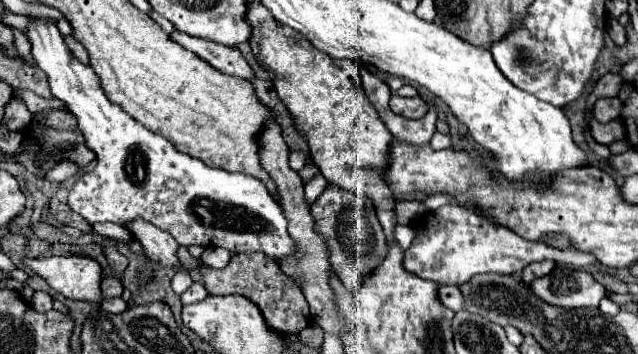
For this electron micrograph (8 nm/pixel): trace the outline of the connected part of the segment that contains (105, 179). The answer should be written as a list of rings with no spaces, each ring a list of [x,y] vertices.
[[[29,17],[29,25],[23,35],[31,43],[31,55],[39,69],[45,71],[53,97],[61,99],[67,109],[77,117],[79,131],[85,137],[85,145],[97,155],[95,169],[87,171],[69,193],[69,207],[79,213],[89,225],[113,221],[125,225],[133,219],[145,219],[163,231],[169,231],[179,245],[201,245],[201,247],[223,247],[231,253],[263,251],[267,257],[281,261],[295,251],[295,241],[289,239],[287,219],[281,215],[281,207],[267,187],[249,175],[229,173],[223,169],[211,169],[203,161],[177,151],[165,137],[145,129],[139,121],[127,115],[119,105],[111,103],[99,87],[99,77],[89,65],[79,63],[67,47],[63,35],[51,21]]]

